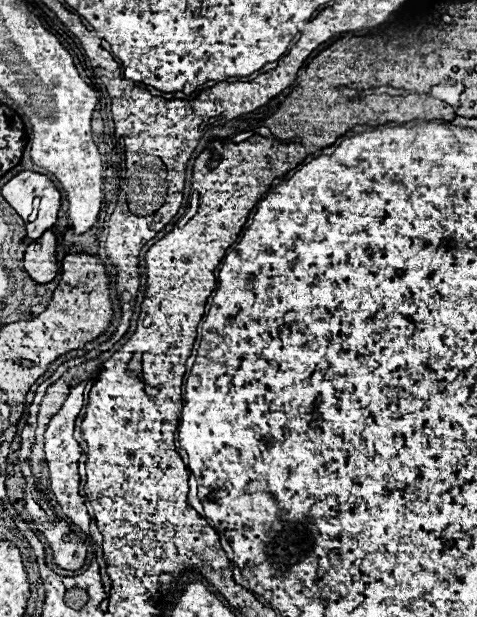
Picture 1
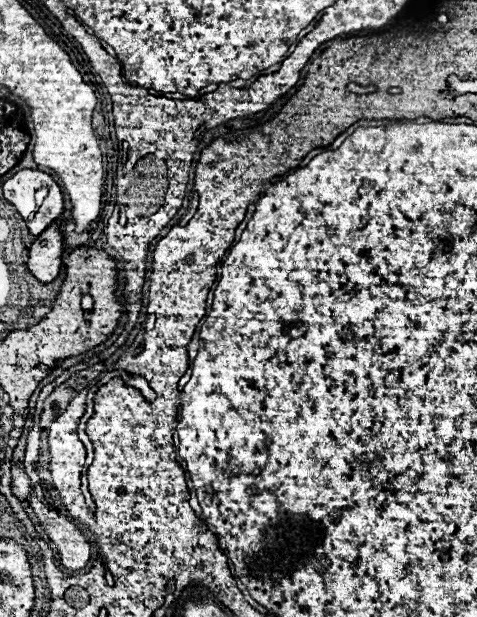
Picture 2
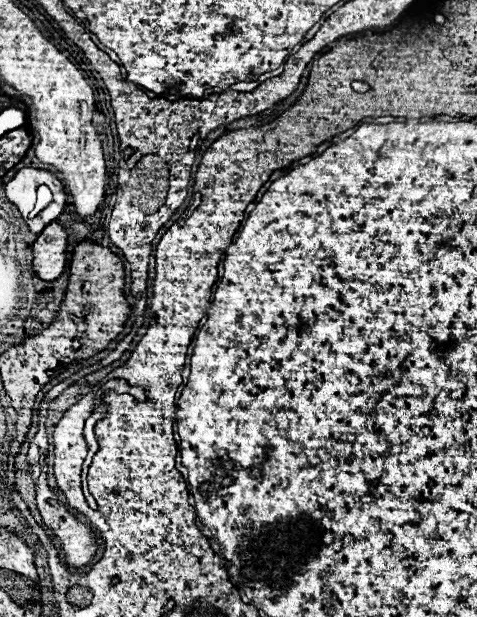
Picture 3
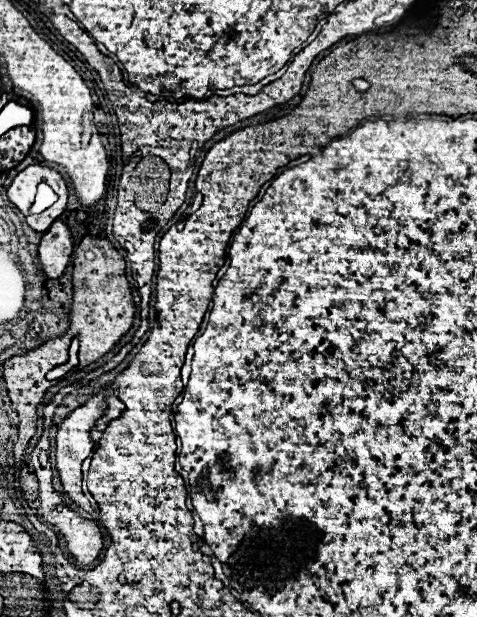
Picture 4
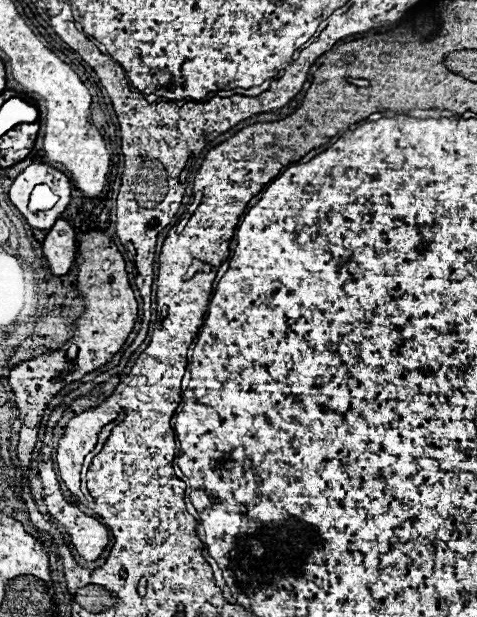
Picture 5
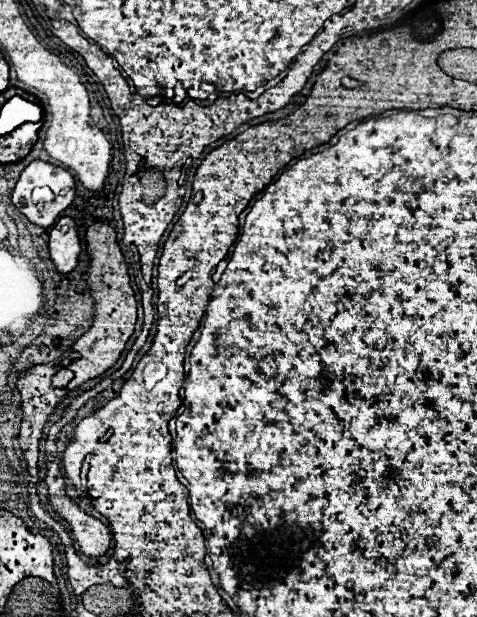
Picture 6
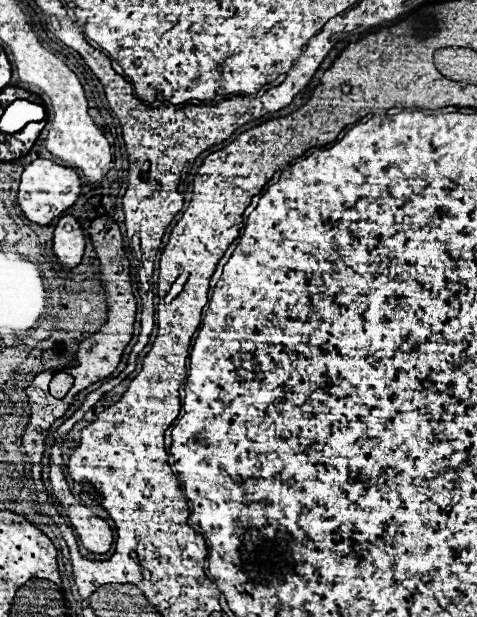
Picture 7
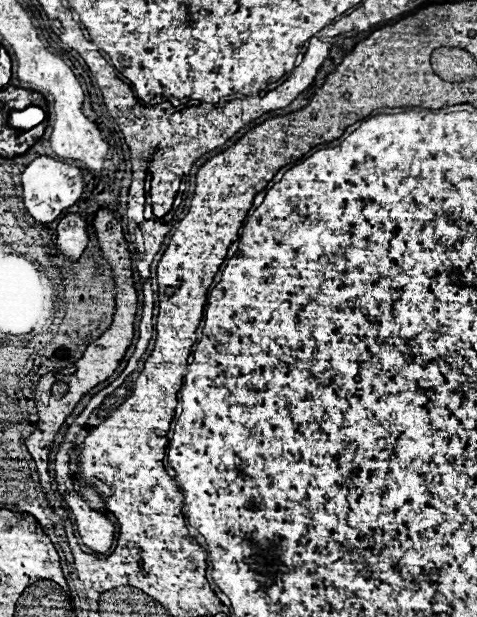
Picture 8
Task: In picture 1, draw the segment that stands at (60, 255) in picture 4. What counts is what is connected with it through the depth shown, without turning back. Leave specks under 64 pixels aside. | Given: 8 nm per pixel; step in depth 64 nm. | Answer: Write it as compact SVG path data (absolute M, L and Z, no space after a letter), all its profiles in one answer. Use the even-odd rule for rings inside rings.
M46 230L38 240L34 240L24 252L24 268L30 278L38 284L50 282L56 272L56 236L52 230Z

